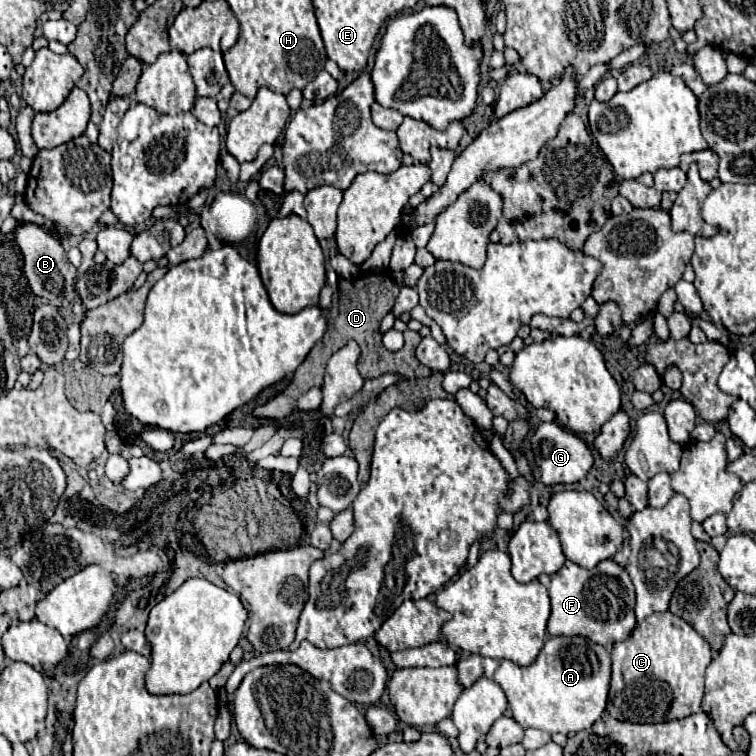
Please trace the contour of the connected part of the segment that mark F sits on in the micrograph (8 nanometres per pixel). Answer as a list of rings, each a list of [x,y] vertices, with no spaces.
[[[567,560],[565,566],[549,576],[549,596],[551,596],[551,618],[547,622],[547,632],[551,636],[585,636],[595,644],[615,644],[629,638],[635,628],[635,588],[625,572],[615,560],[603,560],[593,570],[585,570],[575,562]]]

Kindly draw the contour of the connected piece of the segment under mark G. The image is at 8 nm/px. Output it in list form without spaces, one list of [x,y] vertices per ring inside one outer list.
[[[539,422],[539,426],[529,436],[529,448],[533,462],[539,468],[539,480],[547,486],[551,484],[575,484],[587,476],[593,468],[593,452],[575,432],[563,428],[557,422]]]

